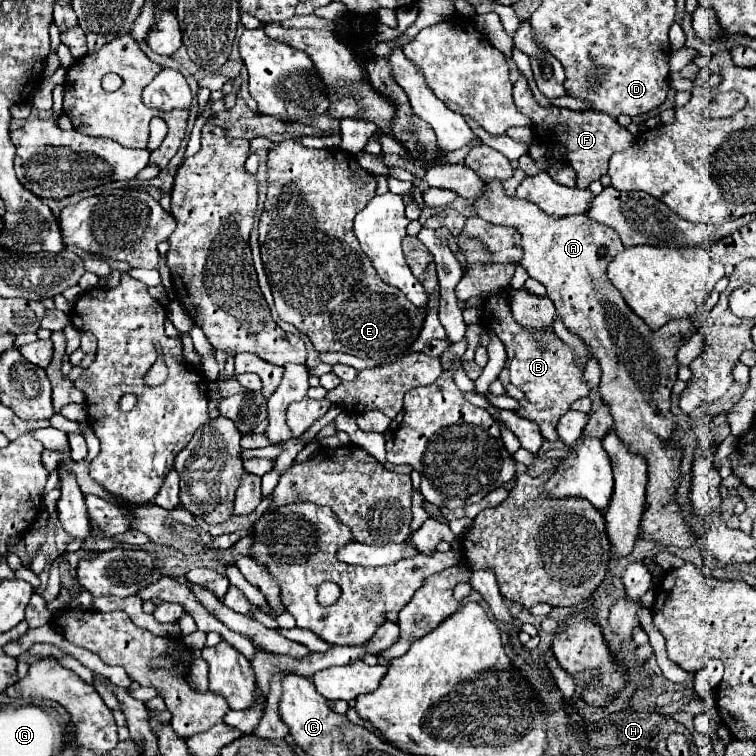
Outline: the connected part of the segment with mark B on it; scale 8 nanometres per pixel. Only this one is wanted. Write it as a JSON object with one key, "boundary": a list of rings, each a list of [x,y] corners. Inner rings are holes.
{"boundary":[[[505,291],[493,293],[487,297],[485,315],[481,321],[485,327],[493,329],[507,351],[507,363],[499,373],[499,379],[509,397],[519,401],[517,415],[535,421],[541,427],[541,433],[547,441],[559,441],[557,421],[561,413],[567,413],[569,405],[579,397],[589,395],[587,383],[581,379],[583,369],[573,361],[573,349],[565,345],[551,329],[545,331],[527,331],[511,317],[509,301]]]}

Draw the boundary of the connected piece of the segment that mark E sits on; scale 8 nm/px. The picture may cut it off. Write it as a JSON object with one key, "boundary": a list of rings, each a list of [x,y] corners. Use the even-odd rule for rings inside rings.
{"boundary":[[[285,139],[281,143],[275,143],[269,149],[269,155],[267,155],[267,185],[269,187],[267,187],[265,209],[263,209],[261,219],[259,219],[257,235],[259,235],[259,245],[261,245],[261,259],[263,259],[265,273],[267,273],[273,297],[275,297],[275,309],[277,309],[279,317],[285,323],[295,325],[303,335],[307,335],[311,339],[311,343],[313,343],[317,353],[327,353],[327,351],[329,353],[351,353],[351,355],[357,355],[361,359],[367,359],[367,357],[381,359],[381,357],[395,357],[399,353],[405,353],[415,343],[415,339],[419,337],[427,311],[415,307],[397,287],[391,287],[385,281],[381,281],[381,277],[377,275],[377,271],[371,265],[369,257],[361,251],[359,241],[357,241],[357,237],[353,233],[353,219],[355,219],[355,215],[375,197],[375,189],[377,189],[375,175],[365,171],[357,163],[355,155],[349,155],[349,153],[345,153],[341,149],[309,149],[309,147],[301,145],[295,139]]]}

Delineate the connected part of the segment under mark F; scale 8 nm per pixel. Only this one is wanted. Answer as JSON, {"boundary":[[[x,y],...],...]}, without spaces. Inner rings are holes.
{"boundary":[[[519,75],[519,81],[513,87],[513,97],[515,97],[515,105],[517,109],[531,117],[531,125],[535,131],[535,137],[541,145],[547,147],[563,147],[565,151],[565,163],[569,167],[575,169],[577,173],[577,187],[579,189],[587,189],[591,181],[597,181],[601,175],[607,173],[607,165],[609,165],[609,157],[617,151],[627,149],[629,145],[633,145],[633,135],[623,129],[613,117],[605,115],[605,113],[593,113],[591,109],[587,111],[571,111],[571,109],[559,109],[559,107],[543,107],[535,101],[527,79],[523,75]]]}

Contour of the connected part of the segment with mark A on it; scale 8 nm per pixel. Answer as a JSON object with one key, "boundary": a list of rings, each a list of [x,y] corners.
{"boundary":[[[487,145],[475,147],[467,155],[465,165],[469,169],[473,169],[483,181],[491,181],[491,183],[485,183],[487,185],[485,195],[473,203],[477,213],[485,221],[493,221],[495,225],[515,227],[521,233],[521,237],[523,237],[523,241],[521,241],[521,245],[523,245],[521,267],[529,273],[531,279],[537,279],[539,283],[545,285],[547,297],[553,301],[553,305],[557,309],[557,317],[563,321],[567,331],[575,333],[583,343],[589,345],[593,357],[597,359],[597,363],[601,367],[599,393],[601,393],[605,405],[609,405],[609,413],[613,413],[615,433],[627,445],[629,453],[641,455],[647,461],[647,477],[649,477],[647,505],[649,507],[645,509],[643,519],[641,519],[643,539],[653,541],[653,543],[661,543],[661,545],[673,545],[673,547],[695,545],[699,535],[691,533],[691,527],[685,523],[685,517],[681,515],[681,509],[677,505],[677,485],[679,485],[679,467],[681,467],[683,451],[679,449],[679,443],[673,439],[677,421],[675,421],[675,415],[671,413],[671,389],[677,381],[677,369],[679,369],[677,351],[685,343],[685,337],[691,337],[695,333],[691,319],[675,319],[675,321],[663,325],[661,329],[651,331],[627,307],[621,293],[607,281],[607,265],[623,249],[619,235],[611,227],[605,227],[605,225],[589,219],[587,215],[571,215],[571,217],[563,217],[563,219],[547,217],[537,205],[531,205],[529,201],[523,201],[517,197],[507,197],[499,181],[513,177],[513,167],[505,155],[501,155],[499,151],[491,149]]]}

